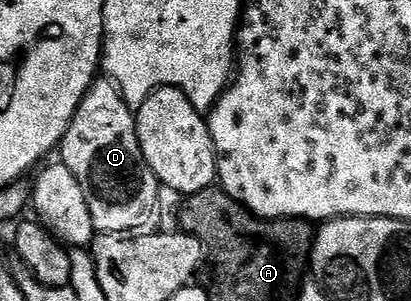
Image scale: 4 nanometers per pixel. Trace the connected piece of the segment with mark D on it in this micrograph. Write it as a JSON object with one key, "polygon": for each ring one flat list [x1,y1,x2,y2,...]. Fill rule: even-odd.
{"polygon":[[95,78,80,101,60,144,60,162,72,171,86,195,95,232,107,235,134,233,158,206,160,184,145,163,137,140,135,112,124,101,117,83]]}

